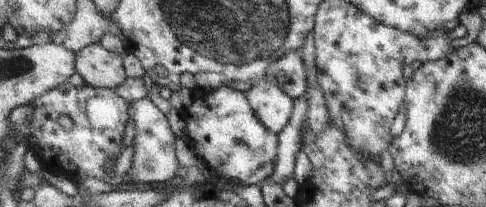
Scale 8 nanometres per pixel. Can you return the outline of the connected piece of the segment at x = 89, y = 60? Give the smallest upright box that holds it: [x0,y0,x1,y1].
[77,43,129,90]

